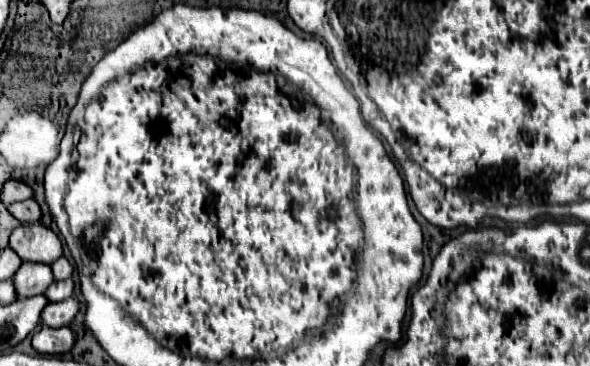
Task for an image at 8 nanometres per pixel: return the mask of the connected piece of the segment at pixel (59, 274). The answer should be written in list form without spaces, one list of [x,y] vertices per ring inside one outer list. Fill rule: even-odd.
[[[64,256],[58,258],[58,260],[52,264],[52,274],[54,274],[54,280],[70,278],[70,276],[72,276],[72,266],[70,266],[70,262],[68,262]]]

